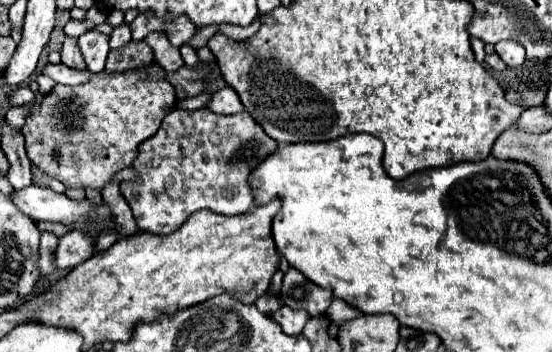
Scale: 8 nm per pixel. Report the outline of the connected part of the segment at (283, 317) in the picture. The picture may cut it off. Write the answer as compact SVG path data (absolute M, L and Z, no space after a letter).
M282 305L276 313L270 313L270 317L282 327L282 331L286 335L300 335L302 333L302 327L308 321L308 313L294 311L294 309L286 307L286 305Z

